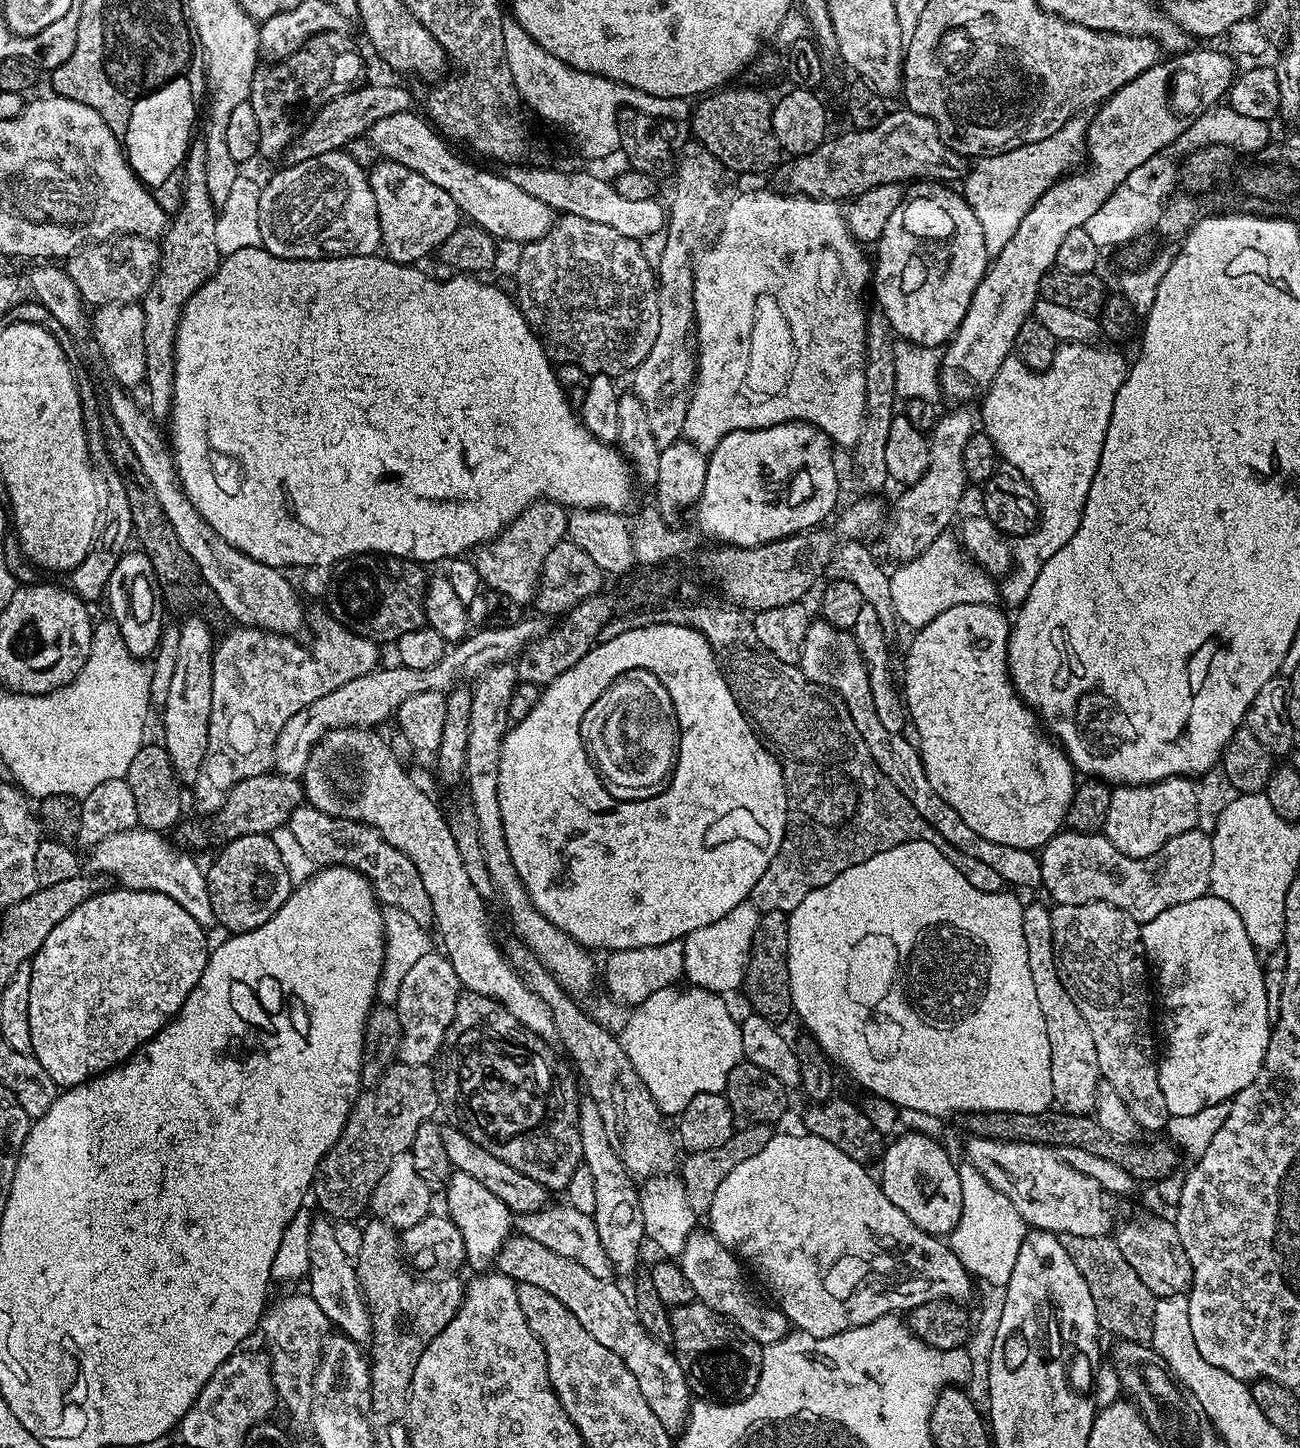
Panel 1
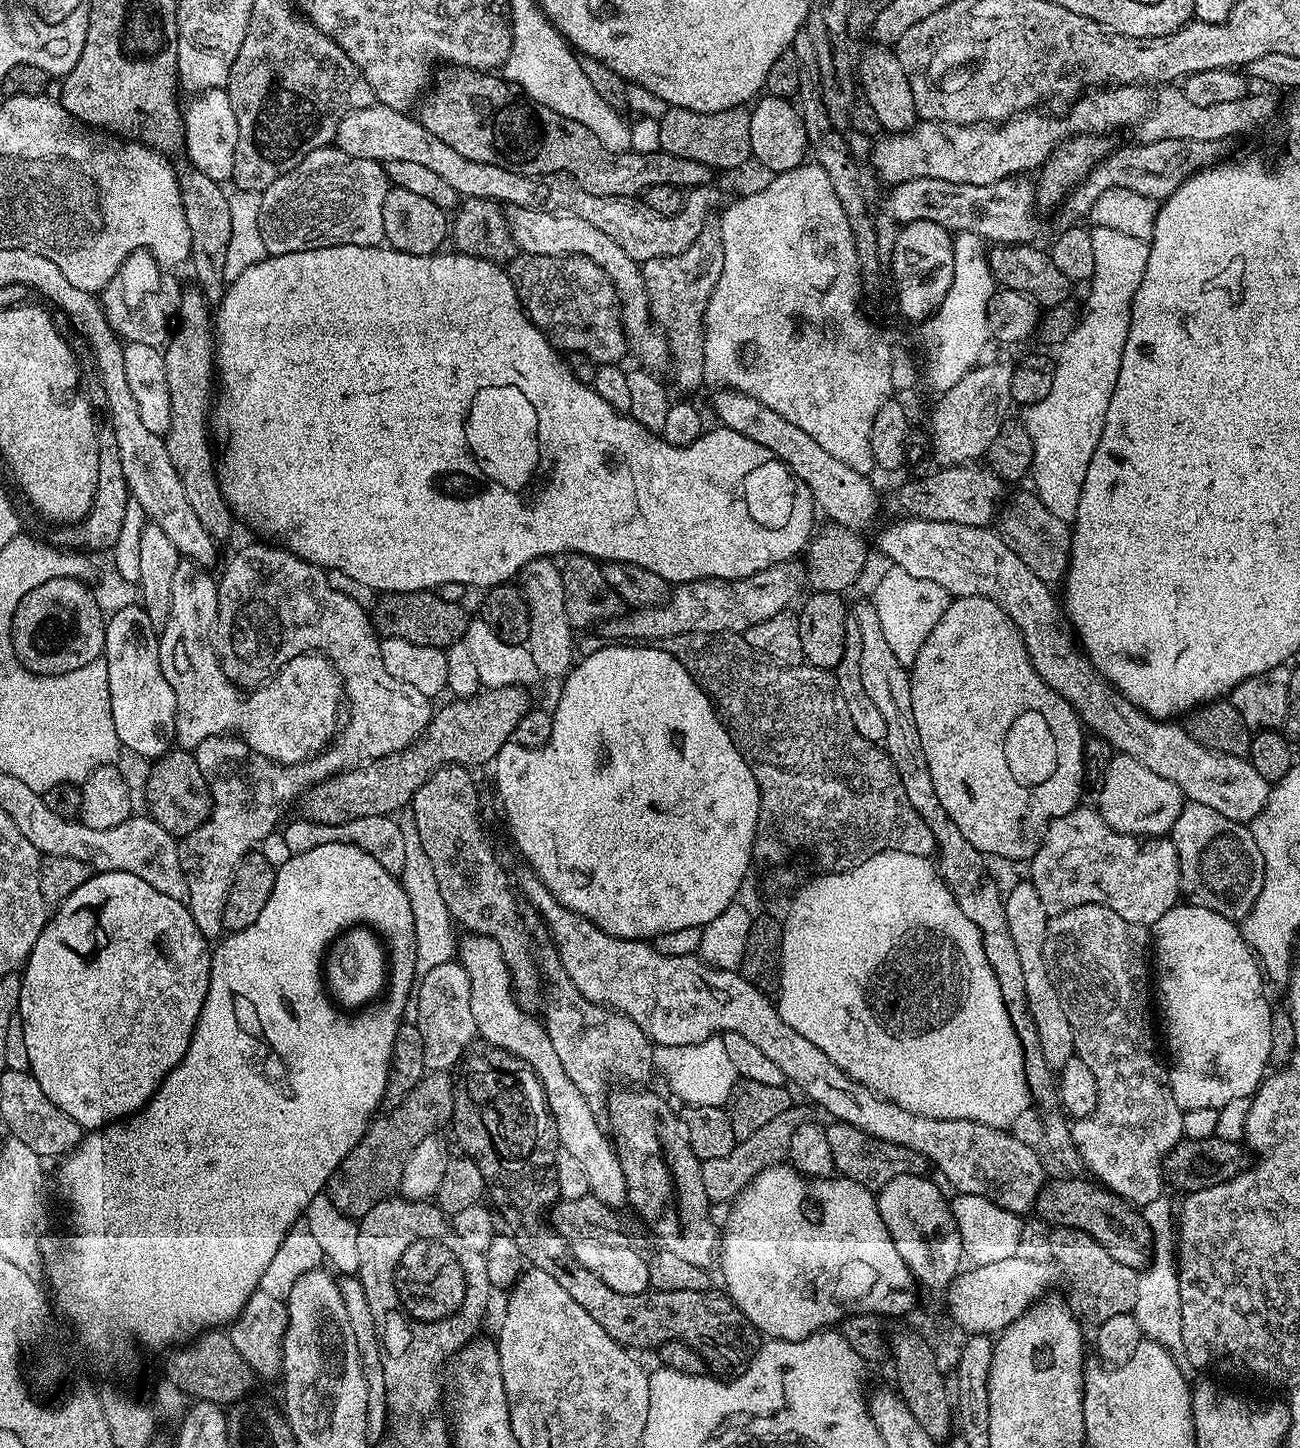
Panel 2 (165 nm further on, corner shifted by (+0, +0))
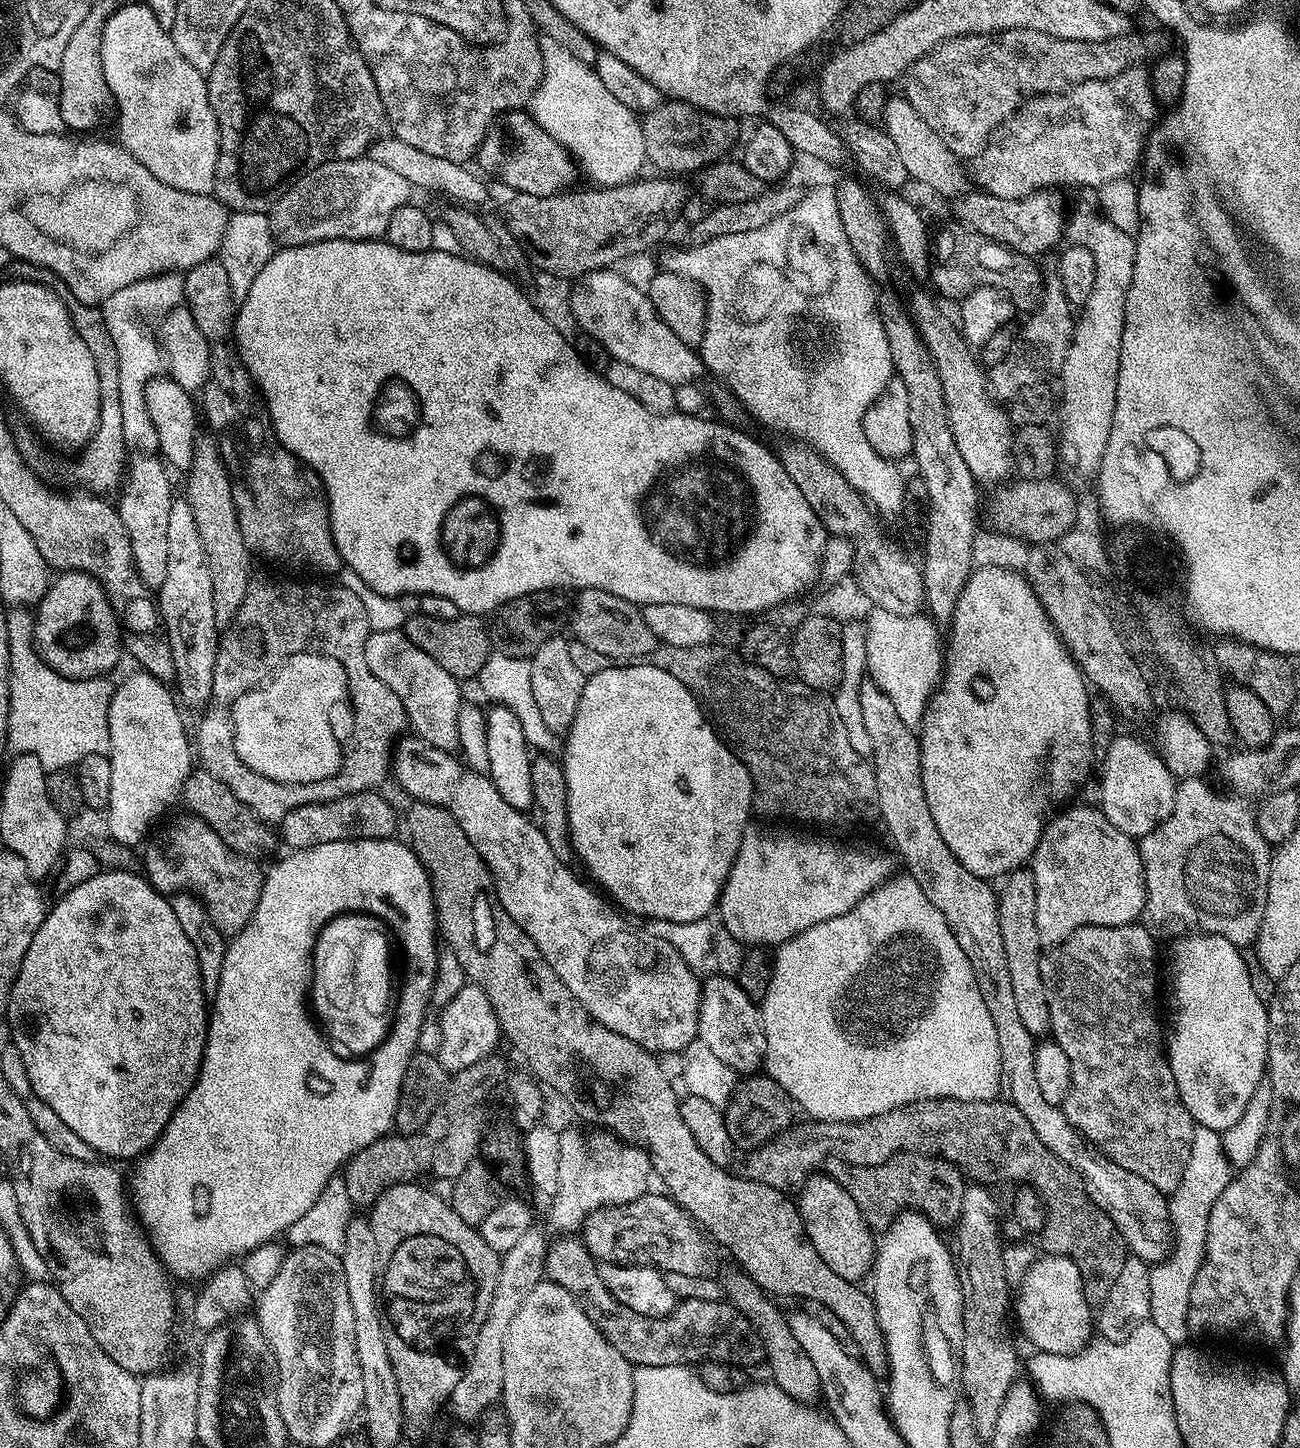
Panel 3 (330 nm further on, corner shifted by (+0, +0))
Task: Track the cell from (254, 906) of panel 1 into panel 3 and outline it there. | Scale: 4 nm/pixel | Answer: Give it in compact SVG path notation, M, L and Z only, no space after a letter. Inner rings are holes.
M183 815L178 817L145 850L143 875L149 884L165 894L175 894L185 890L195 894L202 901L204 908L208 911L210 922L217 928L220 935L225 938L237 936L250 922L250 918L258 906L266 875L265 869L263 867L260 869L256 865L259 863L253 857L243 856L234 850L230 850L230 846L226 846L226 842L222 842L222 838L218 838L218 834L214 834L208 828L203 827L202 822L196 816Z

